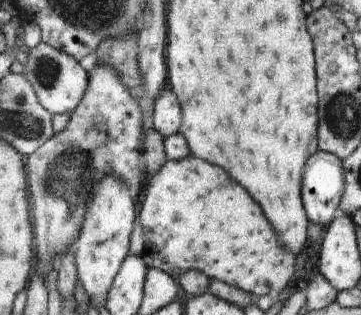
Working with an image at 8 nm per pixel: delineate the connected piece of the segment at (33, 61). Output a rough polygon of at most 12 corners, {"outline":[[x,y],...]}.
{"outline":[[40,42],[23,72],[51,114],[71,114],[88,74]]}

